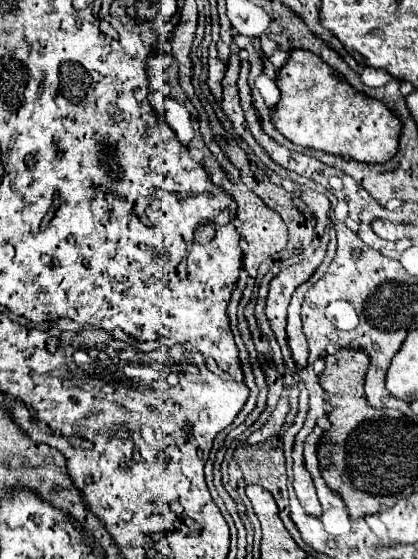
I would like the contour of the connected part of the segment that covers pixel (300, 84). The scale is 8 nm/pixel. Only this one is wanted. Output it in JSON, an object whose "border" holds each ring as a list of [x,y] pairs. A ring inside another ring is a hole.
{"border":[[[290,50],[286,64],[276,76],[276,86],[280,86],[280,100],[276,106],[272,106],[272,124],[290,142],[314,150],[324,150],[334,156],[350,156],[352,160],[370,164],[386,162],[394,156],[398,148],[400,120],[380,100],[354,92],[354,88],[340,74],[334,74],[334,70],[316,54],[308,50]]]}

